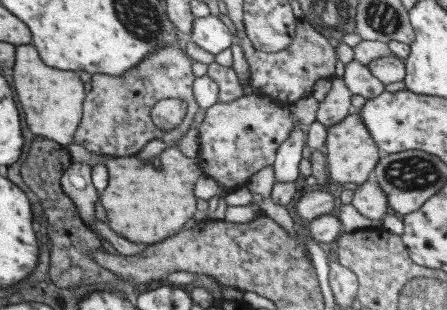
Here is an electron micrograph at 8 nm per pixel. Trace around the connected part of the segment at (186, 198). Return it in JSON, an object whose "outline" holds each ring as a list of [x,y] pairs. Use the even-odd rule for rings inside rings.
{"outline":[[[74,142],[64,147],[72,163],[83,159],[83,162],[100,163],[107,168],[108,186],[100,193],[99,202],[108,218],[108,226],[126,240],[146,246],[160,242],[179,232],[190,216],[197,215],[197,198],[192,188],[202,172],[195,158],[186,157],[186,166],[176,174],[164,168],[158,170],[149,161],[144,162],[135,155],[117,158],[90,154]]]}

